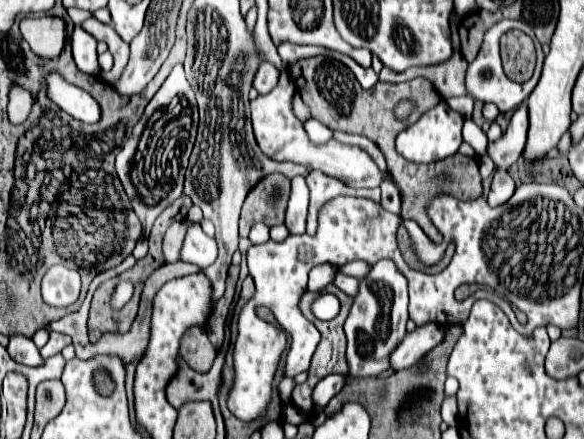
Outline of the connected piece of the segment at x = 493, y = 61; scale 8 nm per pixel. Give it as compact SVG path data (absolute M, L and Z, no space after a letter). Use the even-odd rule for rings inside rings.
M504 19L500 23L496 23L494 27L490 27L490 35L486 33L484 35L484 49L480 47L478 51L478 57L468 63L468 69L466 69L466 89L468 89L468 95L474 99L474 101L480 101L480 103L494 103L500 111L510 111L510 109L516 109L522 101L526 101L532 93L532 89L536 87L538 79L540 79L540 71L542 71L542 61L544 61L544 53L542 53L542 45L536 41L536 35L534 31L530 29L530 25L526 23L520 23L520 21L514 21L514 19L508 19L508 23L504 23ZM508 29L520 29L524 33L528 33L534 43L536 43L536 49L538 49L538 63L536 63L536 71L532 75L530 81L526 83L514 83L510 81L504 71L502 71L502 63L500 63L500 55L498 55L498 39L502 37L502 33L506 33Z

